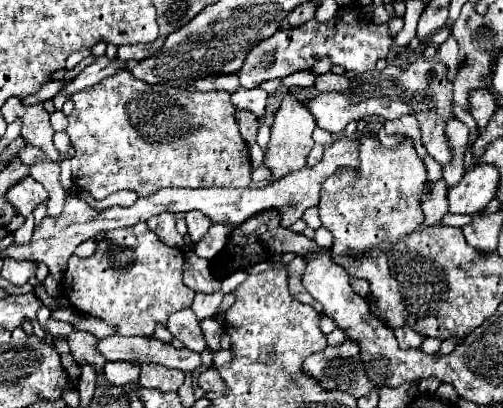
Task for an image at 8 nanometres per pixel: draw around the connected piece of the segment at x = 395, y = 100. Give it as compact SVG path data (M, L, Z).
M417 58L407 68L387 66L383 72L369 70L351 78L351 84L343 92L321 92L311 98L305 98L303 104L315 118L315 124L331 134L341 134L345 126L353 120L361 120L365 116L383 116L385 120L397 120L403 114L411 114L419 120L419 128L423 134L423 144L427 152L439 162L449 164L451 150L449 140L445 136L445 124L451 120L451 98L453 84L447 80L447 68L437 60Z

